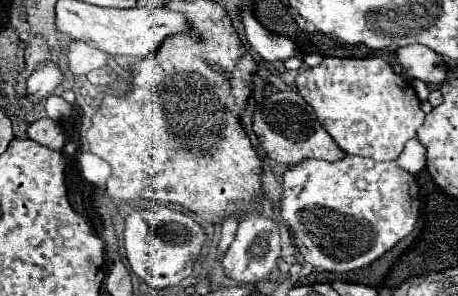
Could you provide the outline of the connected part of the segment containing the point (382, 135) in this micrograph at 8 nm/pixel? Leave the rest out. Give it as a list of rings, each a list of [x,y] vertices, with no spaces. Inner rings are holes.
[[[324,57],[320,65],[298,73],[296,87],[304,101],[314,109],[318,121],[328,131],[328,135],[348,155],[370,157],[374,161],[394,161],[402,153],[406,141],[416,137],[416,129],[424,121],[424,111],[420,109],[420,99],[416,97],[414,87],[408,85],[400,75],[396,75],[392,67],[380,57],[366,59]]]

